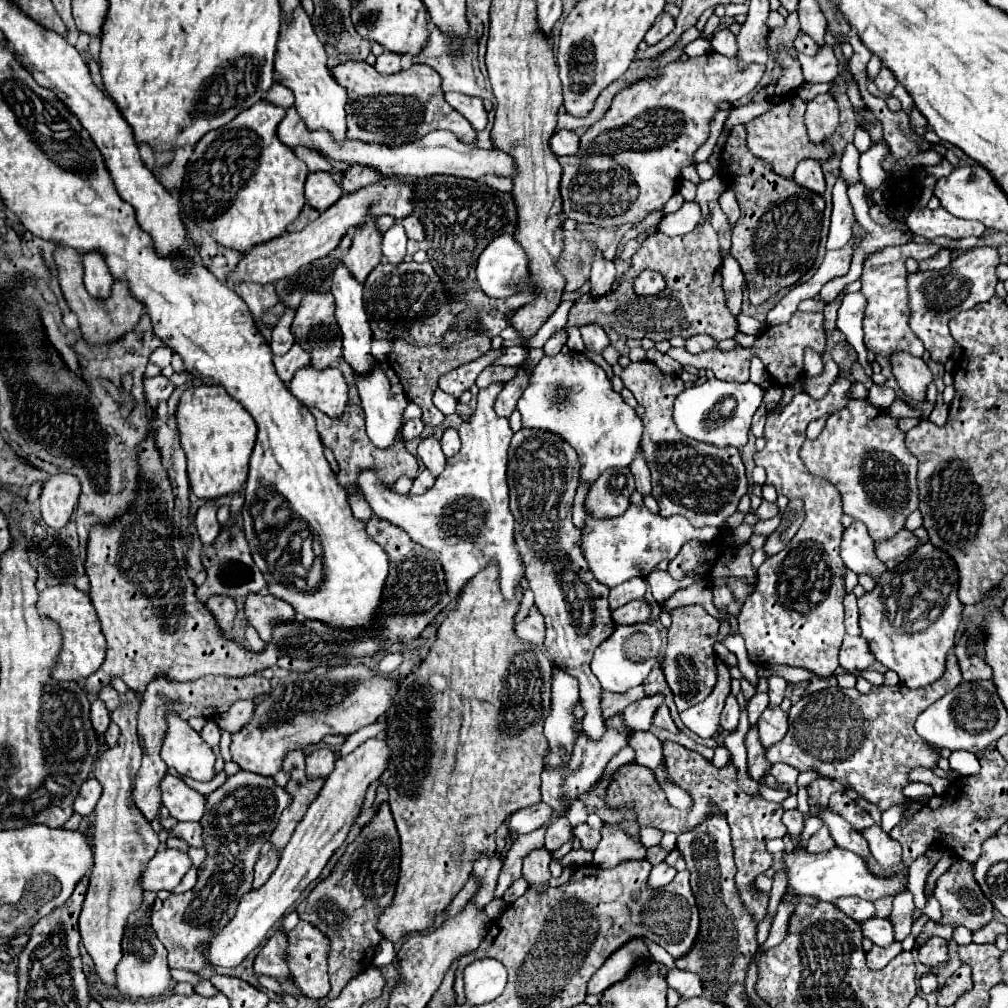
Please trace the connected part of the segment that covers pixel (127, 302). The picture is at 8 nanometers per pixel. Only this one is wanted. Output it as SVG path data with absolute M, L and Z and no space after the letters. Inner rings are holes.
M57 248L55 250L55 262L59 266L59 282L61 282L61 290L63 296L69 304L69 308L77 314L79 318L79 328L83 332L83 340L91 346L95 344L107 344L107 342L115 342L115 338L121 338L123 334L127 334L127 330L135 328L139 324L139 318L143 314L143 304L137 302L127 288L127 282L115 282L113 284L113 294L109 300L95 300L89 296L89 292L83 286L83 266L79 264L79 252L71 250L71 248Z

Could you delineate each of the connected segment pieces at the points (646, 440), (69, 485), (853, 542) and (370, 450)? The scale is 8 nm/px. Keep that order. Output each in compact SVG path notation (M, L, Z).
M639 360L631 362L623 370L621 380L625 388L631 390L637 402L645 408L641 450L651 470L651 494L659 504L659 514L665 518L681 514L695 528L719 528L723 520L737 510L741 496L747 494L749 484L739 450L735 450L735 446L709 446L709 442L695 442L675 430L671 414L673 400L677 398L677 388L683 386L683 380L679 376L663 374L653 362Z
M55 474L43 484L39 510L47 526L59 530L67 524L79 500L79 490L79 480L73 474Z
M853 522L845 530L841 542L841 558L845 566L857 576L867 574L875 582L879 582L879 578L887 572L887 566L875 558L875 542L871 542L871 536L861 522Z
M349 404L343 412L343 416L339 418L329 418L327 414L319 412L319 410L311 410L315 420L317 420L317 430L319 430L319 436L323 440L323 444L327 448L333 450L339 466L341 466L341 472L337 474L337 480L339 484L349 492L361 492L359 486L357 486L357 478L363 470L373 470L377 474L377 478L387 486L391 488L395 484L395 480L399 480L401 476L407 476L407 478L415 478L419 474L419 464L417 464L417 458L413 454L407 452L405 448L405 442L403 438L399 436L395 446L389 446L387 450L379 450L365 434L365 418L363 418L363 408L359 404Z

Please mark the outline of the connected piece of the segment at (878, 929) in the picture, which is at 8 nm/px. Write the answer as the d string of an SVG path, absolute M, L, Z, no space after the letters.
M873 918L861 924L863 926L863 936L871 938L873 944L887 948L893 944L893 924L889 918Z

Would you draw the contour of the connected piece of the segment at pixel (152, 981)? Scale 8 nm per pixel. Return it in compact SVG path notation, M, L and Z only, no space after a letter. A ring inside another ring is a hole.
M145 892L143 894L143 906L135 914L129 916L125 936L123 936L123 958L117 964L117 990L129 998L129 1000L143 1000L143 998L157 998L167 994L173 988L173 978L171 978L171 968L167 964L167 950L155 936L151 928L151 920L145 914L145 908L153 904L157 898L155 892Z

